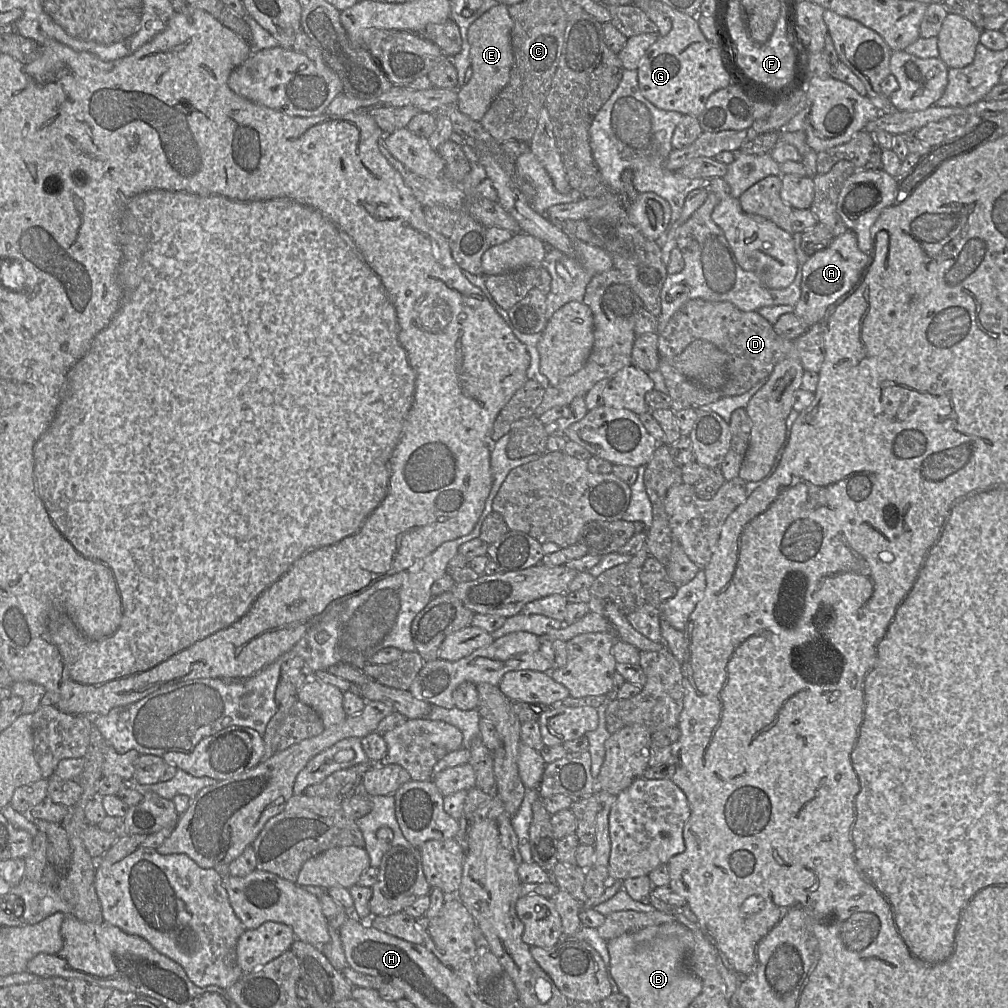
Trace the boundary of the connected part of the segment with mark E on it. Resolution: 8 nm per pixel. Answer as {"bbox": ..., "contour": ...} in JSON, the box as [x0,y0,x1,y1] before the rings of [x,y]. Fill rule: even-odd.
{"bbox":[457,3,513,121],"contour":[[[499,3],[483,13],[468,28],[472,74],[469,81],[457,88],[458,108],[475,121],[480,121],[493,100],[506,86],[513,64],[511,32],[513,19],[507,5]]]}

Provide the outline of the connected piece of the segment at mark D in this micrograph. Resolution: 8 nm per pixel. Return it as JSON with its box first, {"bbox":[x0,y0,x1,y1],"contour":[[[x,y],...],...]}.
{"bbox":[658,299,825,412],"contour":[[[691,299],[671,317],[666,328],[658,335],[658,370],[665,380],[667,394],[671,397],[670,409],[674,412],[691,407],[691,403],[683,394],[683,384],[689,380],[671,365],[671,360],[699,339],[712,343],[726,355],[727,380],[721,389],[722,397],[744,394],[760,380],[767,379],[776,364],[786,358],[798,359],[805,371],[818,373],[825,356],[821,323],[810,326],[798,338],[787,340],[778,336],[773,325],[757,311],[745,312],[726,301]]]}

